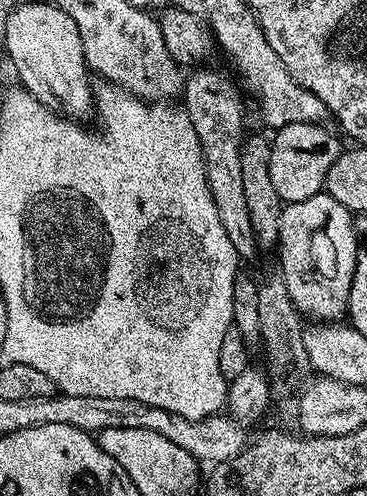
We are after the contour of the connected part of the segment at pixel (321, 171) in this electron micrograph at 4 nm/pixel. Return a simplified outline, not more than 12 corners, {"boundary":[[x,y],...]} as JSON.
{"boundary":[[323,122],[274,133],[269,178],[284,205],[324,191],[341,151]]}

